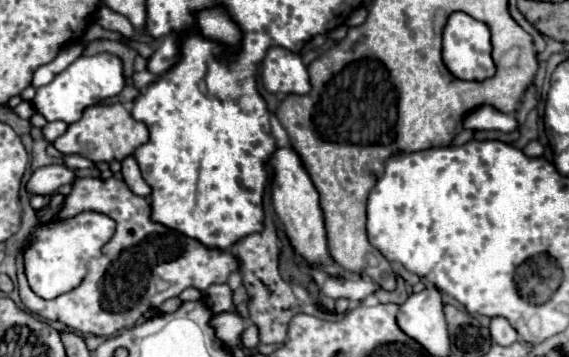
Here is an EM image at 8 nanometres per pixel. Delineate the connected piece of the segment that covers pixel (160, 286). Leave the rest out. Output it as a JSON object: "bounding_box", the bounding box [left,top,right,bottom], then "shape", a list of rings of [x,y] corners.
{"bounding_box":[18,178,240,336],"shape":[[[76,178],[72,192],[66,196],[66,206],[58,216],[70,218],[84,210],[108,214],[116,222],[116,234],[102,248],[102,256],[88,262],[88,274],[78,288],[54,300],[38,298],[26,282],[22,254],[18,254],[18,290],[22,304],[34,314],[62,322],[82,334],[114,336],[118,330],[134,326],[146,310],[158,308],[166,298],[178,296],[188,286],[204,292],[212,284],[228,282],[230,274],[240,266],[240,260],[228,250],[208,248],[186,234],[150,220],[150,200],[136,196],[124,180]]]}

